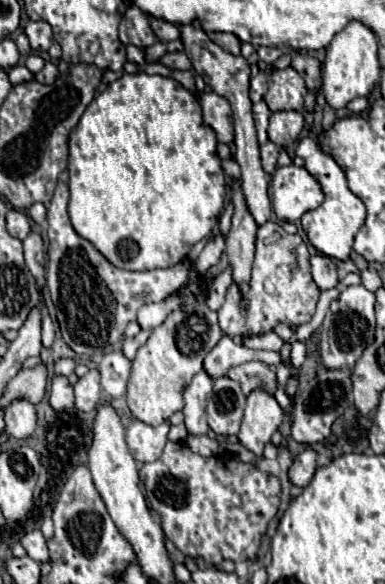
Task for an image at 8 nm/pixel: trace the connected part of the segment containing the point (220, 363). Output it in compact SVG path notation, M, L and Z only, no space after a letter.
M222 337L220 343L206 355L204 369L212 379L224 377L230 367L246 363L246 361L264 361L272 367L278 367L280 355L276 351L254 351L244 343L236 343L230 337Z

